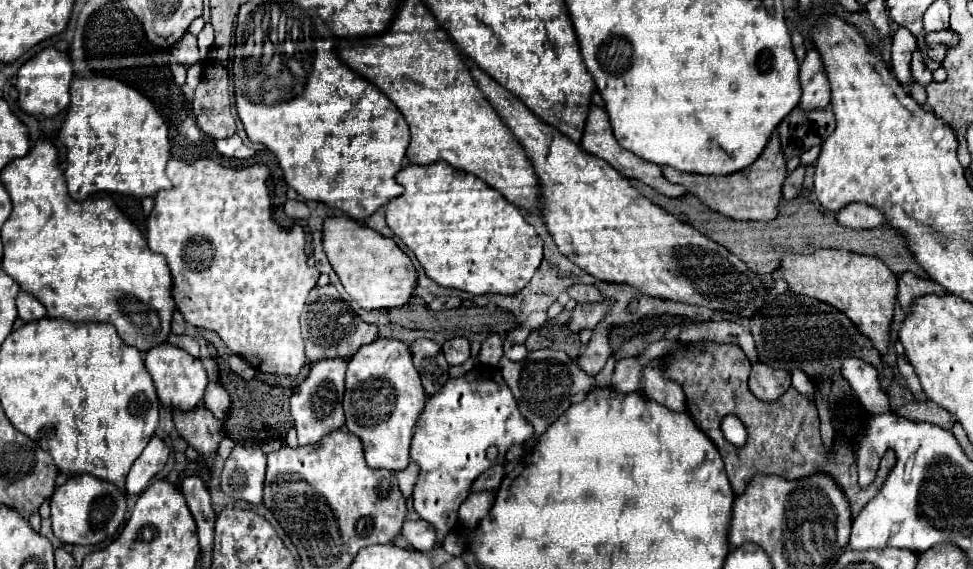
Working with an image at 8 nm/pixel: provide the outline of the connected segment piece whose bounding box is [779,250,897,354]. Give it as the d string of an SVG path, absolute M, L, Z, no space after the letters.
M817 250L809 256L787 254L779 270L795 294L803 294L827 302L847 314L857 330L867 336L879 354L889 350L889 332L897 300L897 276L873 256L863 256L847 250Z

